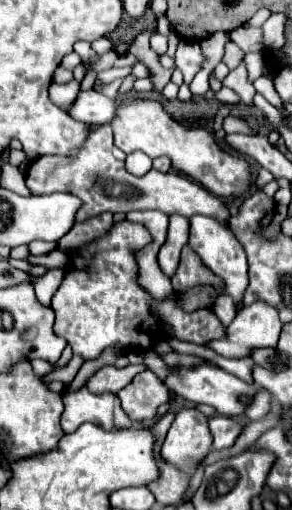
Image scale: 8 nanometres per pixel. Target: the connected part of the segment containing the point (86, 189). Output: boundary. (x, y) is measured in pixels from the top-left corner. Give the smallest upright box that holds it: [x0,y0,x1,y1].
[25,124,231,228]

